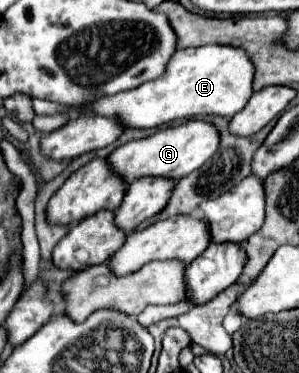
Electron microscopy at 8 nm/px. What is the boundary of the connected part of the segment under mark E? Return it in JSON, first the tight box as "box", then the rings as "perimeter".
{"box":[87,44,255,128],"perimeter":[[[223,44],[183,48],[171,58],[165,78],[145,82],[143,86],[119,92],[115,96],[103,96],[87,106],[97,114],[117,116],[127,128],[155,128],[173,120],[203,118],[209,114],[231,118],[243,110],[251,98],[253,74],[255,66],[243,48],[239,50],[237,46]]]}

